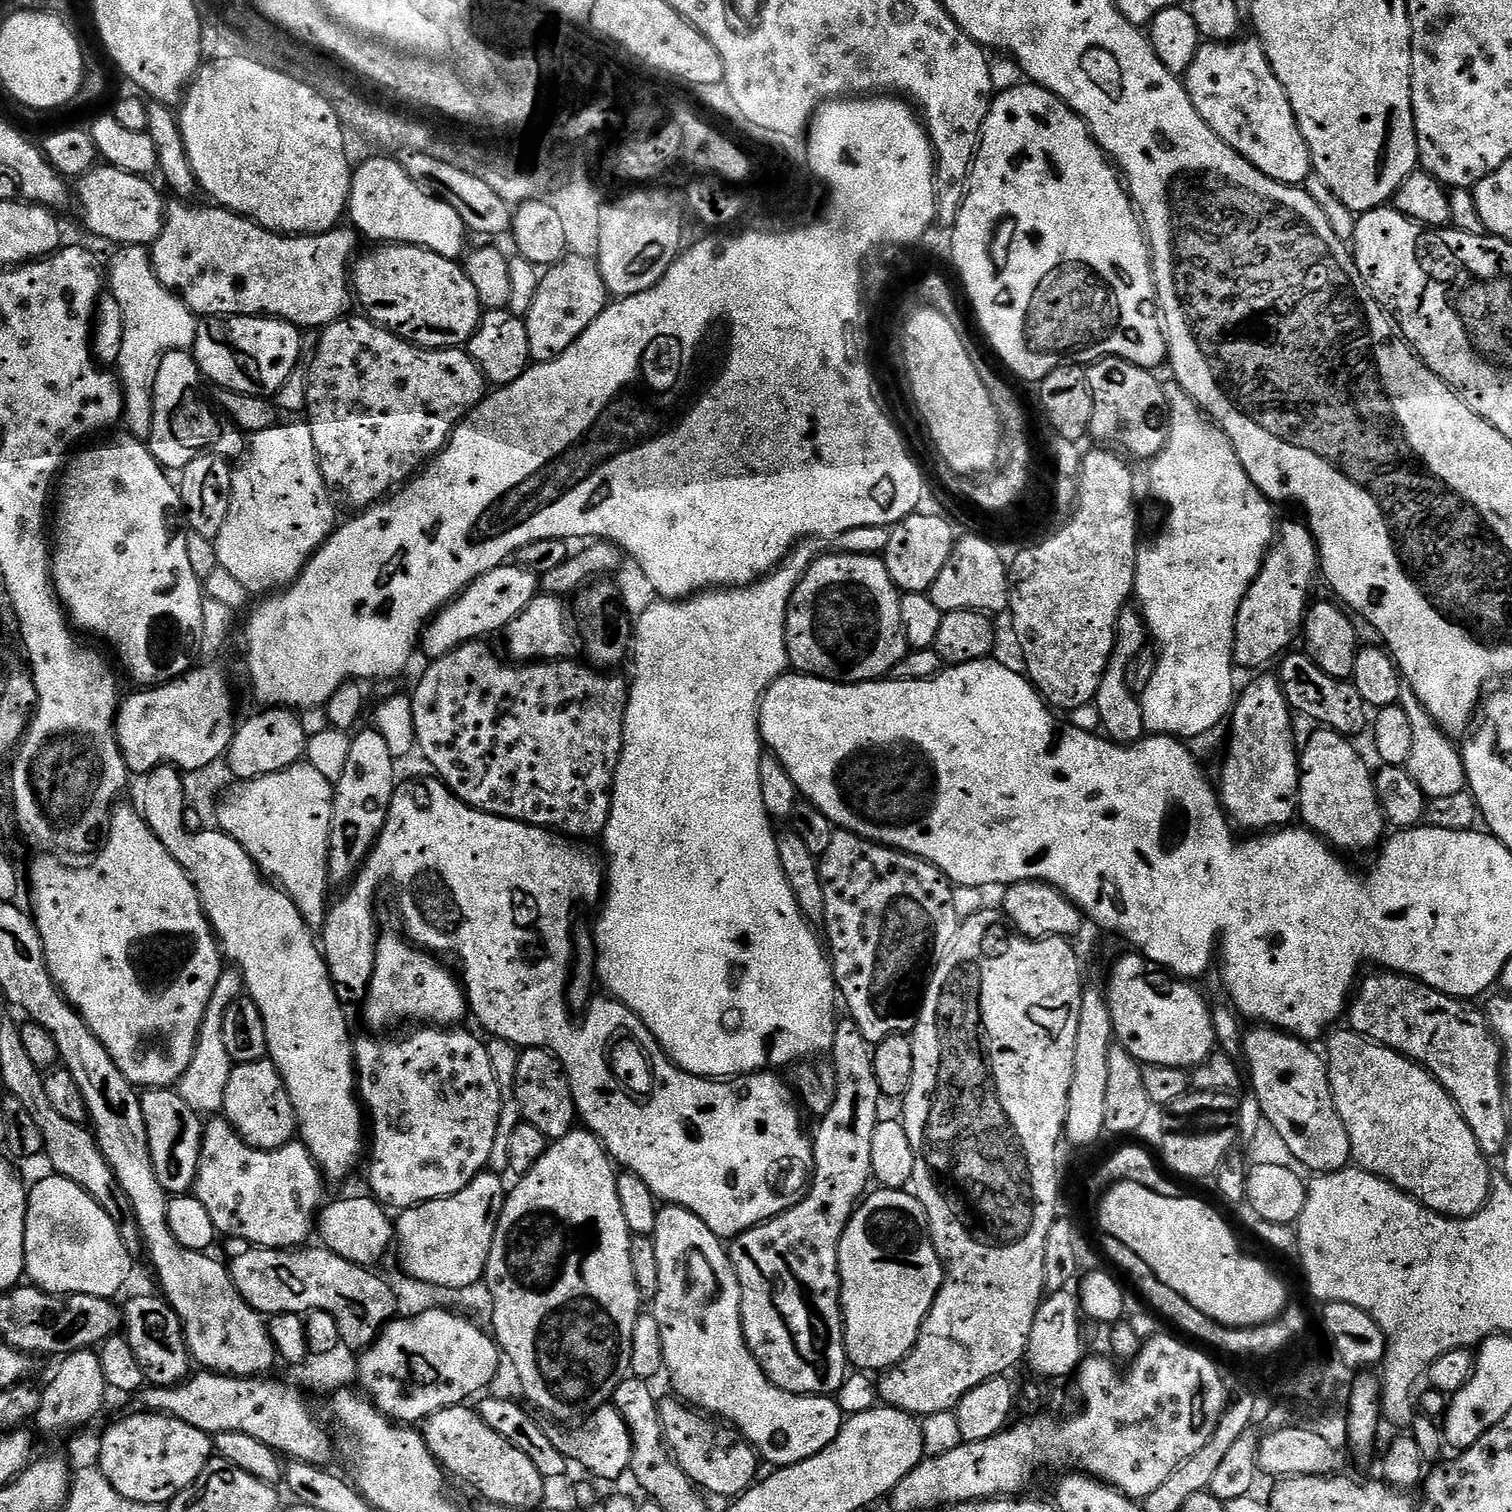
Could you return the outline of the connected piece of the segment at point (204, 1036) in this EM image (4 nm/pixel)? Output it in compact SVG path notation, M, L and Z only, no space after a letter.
M225 970L220 973L218 986L214 986L214 994L210 994L210 1006L206 1006L206 1014L202 1018L200 1038L196 1041L194 1058L186 1074L182 1074L178 1085L182 1102L186 1102L190 1110L200 1113L204 1118L215 1117L224 1110L226 1085L230 1082L230 1074L234 1065L230 1054L226 1054L226 1045L222 1039L222 1021L226 1018L226 1010L229 1009L230 1002L237 1000L244 991L244 977L239 971Z

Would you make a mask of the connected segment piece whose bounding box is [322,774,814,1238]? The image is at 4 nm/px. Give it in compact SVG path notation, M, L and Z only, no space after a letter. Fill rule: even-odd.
M427 774L421 780L408 780L397 783L396 792L390 802L390 810L386 818L386 826L380 831L376 845L372 853L364 859L360 865L359 872L352 877L350 883L343 889L344 897L329 907L327 916L322 921L322 951L324 961L328 963L328 973L332 979L334 990L338 994L341 1004L351 1006L359 1005L368 994L368 984L372 980L374 970L374 958L376 957L376 941L378 939L378 927L376 928L376 895L380 888L389 884L396 891L396 904L400 907L400 916L404 919L403 931L407 939L413 944L433 953L444 956L457 956L460 959L459 971L462 973L464 995L468 998L468 1007L471 1015L476 1015L476 1020L489 1033L489 1037L497 1040L505 1040L509 1046L517 1049L544 1048L551 1052L564 1068L564 1075L568 1078L568 1085L572 1091L572 1097L576 1103L577 1117L584 1120L583 1127L593 1132L599 1140L604 1143L604 1149L608 1155L621 1169L638 1174L646 1186L656 1195L657 1201L668 1206L685 1208L690 1210L715 1236L721 1238L735 1238L740 1233L765 1224L767 1220L773 1220L786 1210L790 1210L799 1200L804 1199L804 1193L812 1179L812 1141L813 1137L804 1129L804 1120L800 1117L801 1105L794 1095L793 1089L784 1085L780 1076L775 1076L775 1071L761 1070L749 1072L747 1076L733 1076L731 1078L709 1078L707 1076L693 1076L691 1072L682 1070L666 1053L660 1049L660 1044L650 1034L650 1030L640 1021L638 1014L634 1014L621 1000L611 998L593 999L583 1013L581 1024L575 1024L573 1013L568 1007L568 982L574 963L574 923L572 915L576 912L579 904L601 903L606 891L606 864L599 855L592 853L593 845L581 842L576 838L569 838L555 830L547 828L536 828L532 824L523 824L517 820L507 820L501 816L495 816L489 812L479 812L477 808L471 808L463 800L453 794L444 785L443 780L435 775ZM456 908L456 916L448 912Z

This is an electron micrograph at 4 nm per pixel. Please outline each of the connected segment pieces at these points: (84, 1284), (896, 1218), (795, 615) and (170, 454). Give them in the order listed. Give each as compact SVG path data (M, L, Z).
M54 1175L46 1178L44 1182L34 1185L28 1192L28 1209L25 1218L25 1266L24 1270L27 1279L31 1281L37 1288L41 1288L43 1292L51 1292L58 1296L102 1296L105 1298L115 1297L115 1292L120 1292L124 1288L124 1283L128 1280L128 1275L132 1272L133 1253L126 1250L126 1246L122 1242L122 1238L118 1234L118 1230L114 1226L114 1222L110 1218L110 1214L106 1214L106 1210L102 1210L102 1206L98 1206L98 1202L94 1202L94 1198L90 1198L90 1194L86 1194L86 1190L82 1190L74 1182L70 1182L66 1178Z
M899 1188L874 1192L853 1211L852 1221L840 1236L840 1303L844 1306L844 1345L849 1365L868 1374L883 1373L910 1354L916 1345L922 1322L928 1317L944 1284L944 1264L938 1258L938 1250L928 1232L926 1210L916 1201L915 1195Z
M821 554L806 570L790 598L786 614L788 663L797 673L821 676L842 684L866 684L887 677L910 649L902 626L902 595L876 554Z
M191 351L168 352L160 360L152 391L154 422L150 426L150 447L152 456L160 463L161 468L182 470L190 462L194 462L194 458L205 454L225 458L240 458L245 455L245 433L231 419L225 418L215 407L212 409L208 405L204 387L206 381L200 375L200 368Z

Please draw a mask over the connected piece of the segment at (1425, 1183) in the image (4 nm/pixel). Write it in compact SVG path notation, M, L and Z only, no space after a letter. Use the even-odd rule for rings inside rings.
M1332 1030L1327 1033L1328 1052L1326 1051L1326 1063L1328 1065L1328 1081L1332 1087L1332 1097L1334 1106L1346 1126L1346 1134L1350 1134L1350 1146L1352 1147L1352 1160L1355 1167L1364 1169L1365 1172L1372 1172L1375 1176L1382 1176L1396 1187L1401 1188L1414 1197L1415 1200L1425 1204L1430 1210L1440 1212L1444 1216L1454 1216L1457 1220L1478 1214L1488 1202L1488 1193L1492 1190L1493 1169L1488 1169L1489 1157L1485 1156L1478 1146L1478 1138L1474 1138L1474 1130L1466 1126L1466 1118L1458 1110L1458 1106L1452 1100L1452 1095L1432 1077L1432 1073L1423 1064L1416 1063L1415 1060L1402 1056L1392 1048L1383 1048L1374 1040L1369 1040L1367 1036L1359 1036L1356 1032L1345 1030L1336 1032Z

